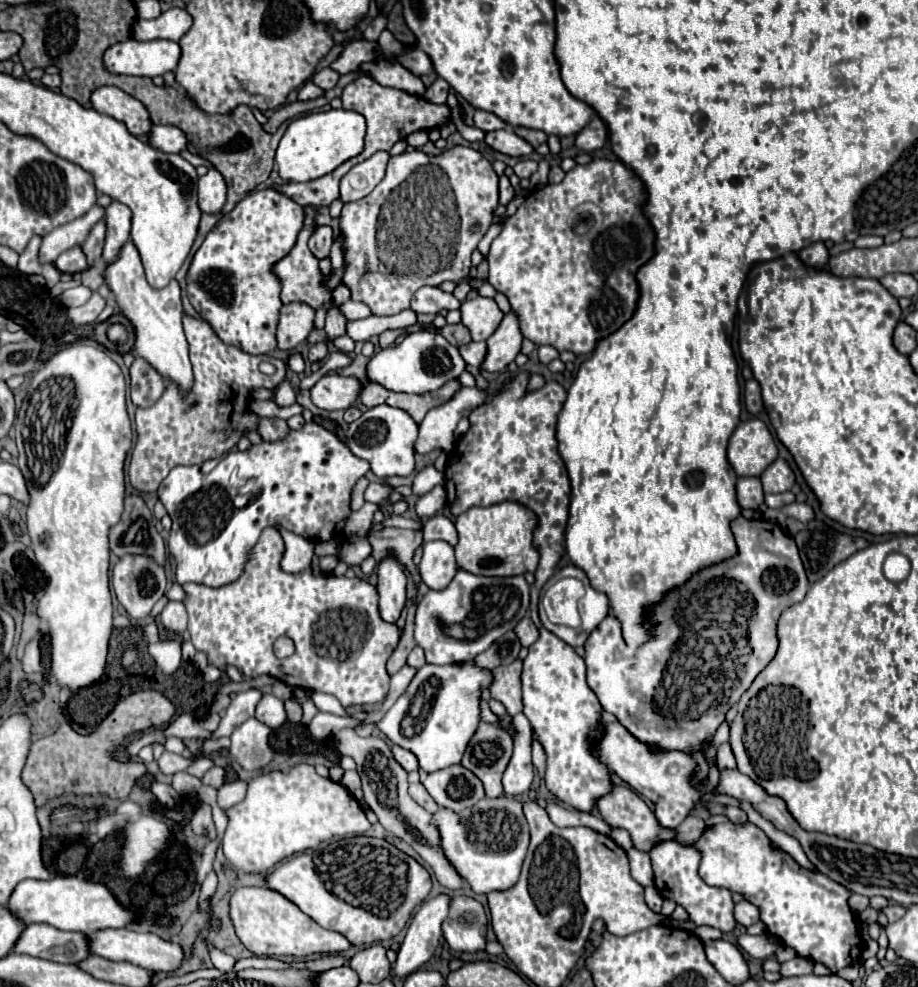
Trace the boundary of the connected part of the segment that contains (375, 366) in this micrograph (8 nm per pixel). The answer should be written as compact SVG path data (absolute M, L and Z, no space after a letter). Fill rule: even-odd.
M418 330L408 334L402 344L388 346L376 352L368 364L368 380L382 384L394 392L408 392L408 394L426 394L438 390L448 380L458 378L466 370L466 362L462 360L456 346L452 346L444 336L438 332L432 334L428 330Z

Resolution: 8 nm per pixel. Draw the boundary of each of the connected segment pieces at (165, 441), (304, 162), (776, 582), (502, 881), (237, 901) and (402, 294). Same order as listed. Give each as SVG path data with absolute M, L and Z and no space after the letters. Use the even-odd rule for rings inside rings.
M184 316L182 324L190 344L194 384L188 394L182 394L176 384L168 382L156 404L136 410L138 442L132 450L128 478L138 492L156 492L174 466L202 464L232 450L246 432L258 428L258 416L248 410L252 392L258 388L274 390L286 378L286 364L282 360L252 356L236 346L220 342L206 320ZM262 362L272 364L274 374L262 374Z
M328 110L292 120L278 144L274 158L280 178L284 182L310 182L314 178L332 172L348 158L358 156L362 152L364 132L366 132L364 118L358 112L348 110Z
M740 516L732 522L732 532L738 544L736 556L700 570L694 578L682 584L682 588L670 590L662 604L652 608L650 616L656 626L656 638L652 642L640 646L638 650L630 650L622 640L620 622L614 616L608 616L584 644L588 686L594 690L604 710L616 714L620 724L642 742L656 742L656 746L664 750L682 750L692 754L692 750L700 748L704 740L710 740L722 724L728 708L740 700L742 692L746 692L752 680L776 656L778 616L792 604L802 602L806 596L808 578L798 548L794 538L786 536L778 524L766 520L746 520ZM748 644L748 652L738 654L740 648L744 650Z
M510 796L482 798L472 808L464 808L460 814L448 808L438 808L432 814L432 824L440 832L442 852L454 870L468 882L476 894L488 894L492 890L506 890L516 884L522 860L528 848L528 822L522 814L522 802Z
M236 888L230 896L230 918L240 942L256 956L304 958L310 954L338 954L350 948L350 942L342 934L322 928L294 902L286 900L272 888Z
M454 146L448 150L442 150L438 156L428 156L420 150L412 150L412 152L402 152L398 156L392 156L388 162L388 170L384 180L374 188L374 192L370 192L366 198L356 200L356 202L348 202L344 204L342 216L340 216L340 234L342 234L342 254L344 254L344 264L346 264L346 272L342 282L350 288L352 300L364 302L370 306L372 314L376 316L392 316L398 314L406 308L410 308L410 300L414 296L414 292L422 286L440 286L442 282L450 280L450 282L462 282L468 272L470 272L470 256L476 250L478 242L482 240L482 236L486 234L486 230L490 228L490 224L494 222L494 210L498 208L498 176L492 170L492 164L474 148L466 148L466 146Z

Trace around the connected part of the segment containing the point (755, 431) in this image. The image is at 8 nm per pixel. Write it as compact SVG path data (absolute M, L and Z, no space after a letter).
M758 418L742 422L730 436L728 462L736 476L760 476L776 458L776 442L768 426Z

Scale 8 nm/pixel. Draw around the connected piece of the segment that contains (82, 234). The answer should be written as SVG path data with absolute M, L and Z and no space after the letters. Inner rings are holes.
M92 206L92 210L84 216L84 218L78 218L74 222L68 222L64 226L58 226L54 228L50 234L44 236L42 244L40 244L40 252L38 252L38 260L42 264L46 262L54 262L64 250L72 248L72 246L78 246L86 240L90 228L104 216L104 208L102 206Z

